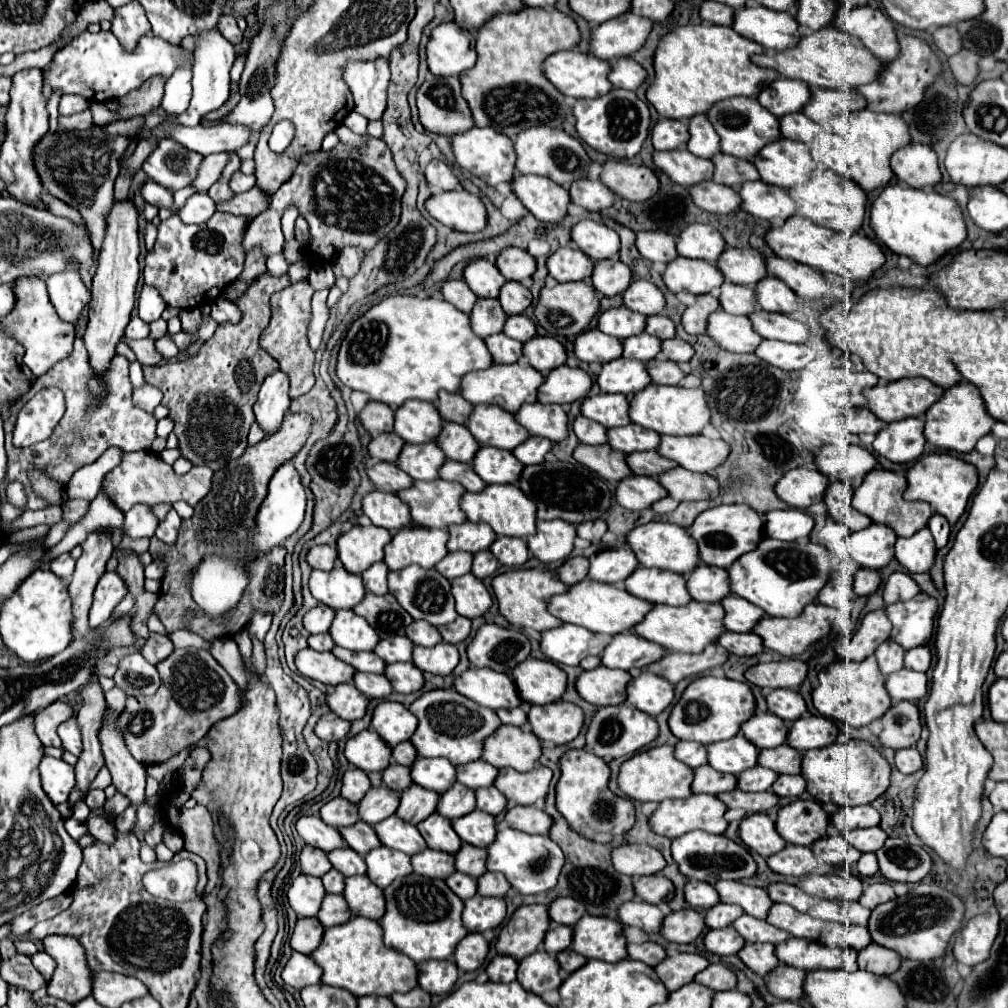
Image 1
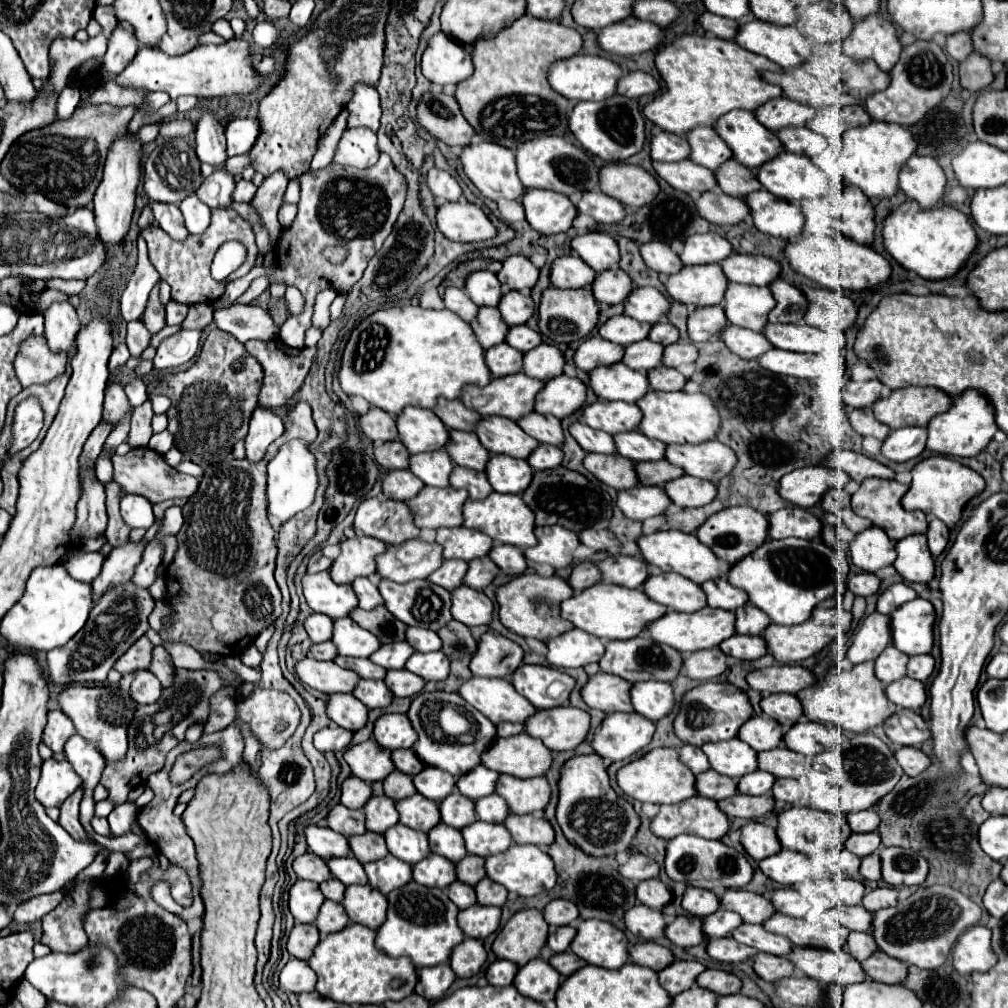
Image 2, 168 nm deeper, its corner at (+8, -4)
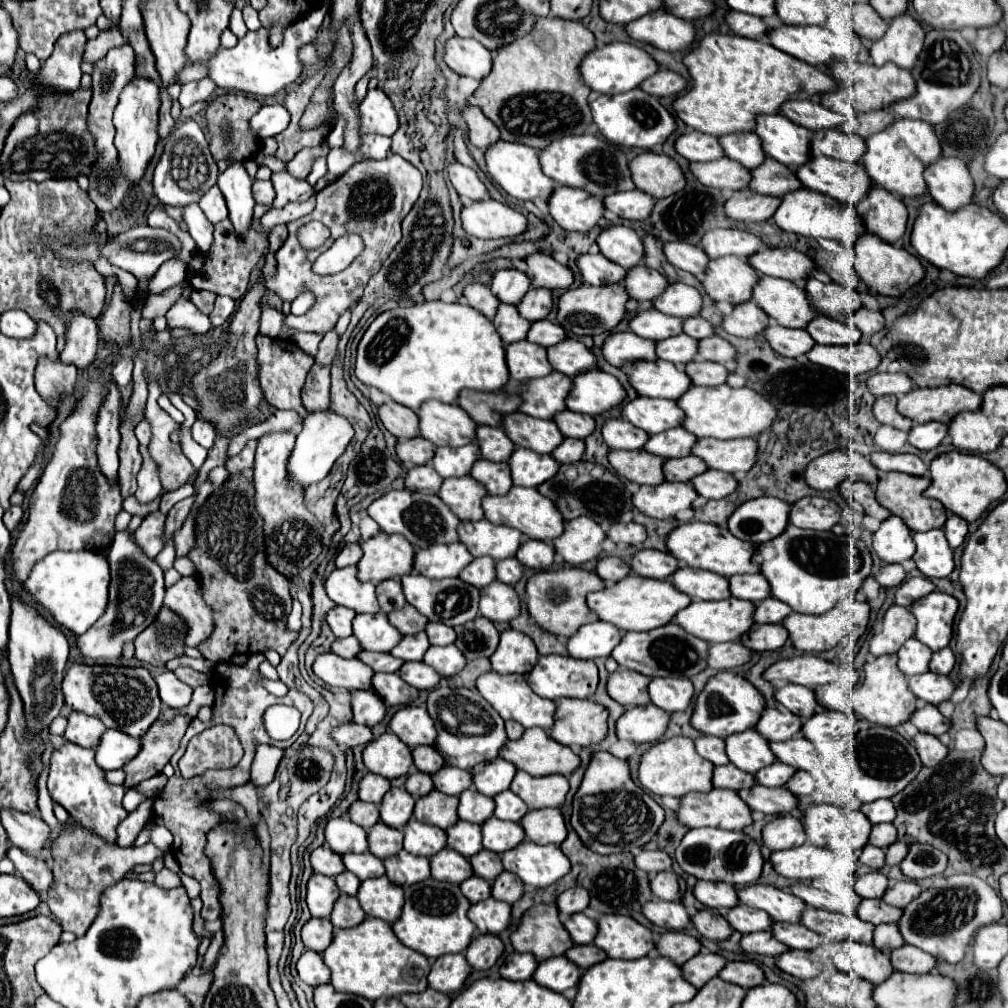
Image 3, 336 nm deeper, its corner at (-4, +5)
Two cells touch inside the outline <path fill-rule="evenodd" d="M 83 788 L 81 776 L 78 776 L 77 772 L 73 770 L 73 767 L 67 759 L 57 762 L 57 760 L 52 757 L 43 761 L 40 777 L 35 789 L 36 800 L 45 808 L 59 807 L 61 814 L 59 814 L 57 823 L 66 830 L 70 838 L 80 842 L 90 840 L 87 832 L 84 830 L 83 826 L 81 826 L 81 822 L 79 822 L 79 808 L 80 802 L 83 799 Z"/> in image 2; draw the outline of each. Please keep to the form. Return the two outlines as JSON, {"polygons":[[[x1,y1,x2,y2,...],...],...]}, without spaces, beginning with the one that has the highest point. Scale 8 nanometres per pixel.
{"polygons":[[[52,757,43,761,35,797,45,808,61,807,69,795,83,788,81,776,70,762,67,759,57,762]],[[82,789,69,795,69,798,67,798,67,800,63,802,62,806,59,807,61,814,59,814,59,820,57,820,57,823,66,830,66,833,69,834,70,838,73,838,73,840,76,841,85,842,90,839,83,826,81,826,81,822,79,822,79,808,82,799]]]}

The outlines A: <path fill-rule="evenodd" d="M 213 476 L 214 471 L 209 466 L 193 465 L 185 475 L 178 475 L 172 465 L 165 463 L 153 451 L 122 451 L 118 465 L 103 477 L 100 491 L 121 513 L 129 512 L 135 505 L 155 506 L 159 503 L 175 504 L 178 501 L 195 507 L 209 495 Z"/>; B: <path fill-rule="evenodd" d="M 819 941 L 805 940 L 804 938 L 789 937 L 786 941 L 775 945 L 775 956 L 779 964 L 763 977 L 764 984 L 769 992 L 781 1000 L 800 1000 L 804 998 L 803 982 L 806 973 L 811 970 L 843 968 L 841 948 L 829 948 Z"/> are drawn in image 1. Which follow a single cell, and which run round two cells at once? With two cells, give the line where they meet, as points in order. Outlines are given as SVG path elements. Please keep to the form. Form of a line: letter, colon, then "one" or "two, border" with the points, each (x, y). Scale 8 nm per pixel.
A: one
B: two, border (779, 963), (797, 967), (805, 973)

